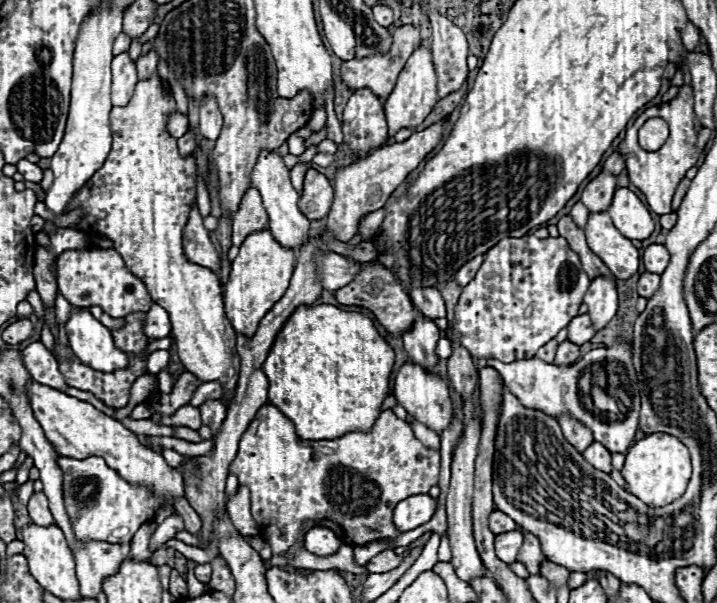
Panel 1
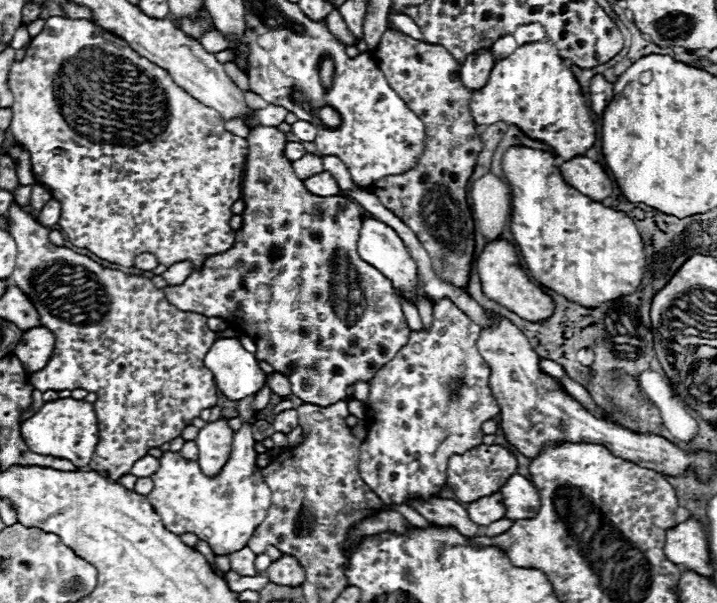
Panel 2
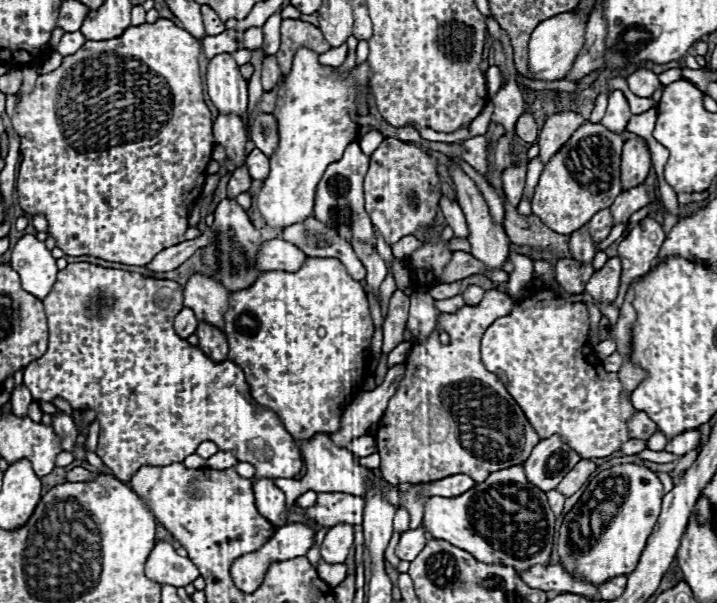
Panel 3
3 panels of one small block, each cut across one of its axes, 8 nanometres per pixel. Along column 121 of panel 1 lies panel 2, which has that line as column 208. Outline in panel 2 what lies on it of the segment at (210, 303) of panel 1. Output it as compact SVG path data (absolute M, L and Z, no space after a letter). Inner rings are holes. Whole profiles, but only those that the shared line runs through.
M52 16L46 20L44 30L32 40L24 60L12 64L10 74L8 74L8 88L14 94L12 124L10 124L14 140L30 154L32 172L34 172L34 176L38 176L36 182L42 184L46 190L50 190L52 198L62 204L62 216L60 216L58 226L60 226L60 232L74 246L86 248L86 250L94 252L96 256L100 256L108 262L114 262L114 264L122 264L122 266L132 266L134 258L138 254L150 252L164 266L192 260L194 268L200 268L202 262L206 260L206 256L232 248L234 230L228 224L232 218L230 208L240 198L240 182L244 176L248 142L246 142L246 138L238 138L232 132L228 132L224 128L224 120L218 116L218 112L214 108L208 108L202 102L194 100L186 90L176 86L164 68L150 64L150 60L138 56L122 38L102 32L90 20L72 20L72 18Z

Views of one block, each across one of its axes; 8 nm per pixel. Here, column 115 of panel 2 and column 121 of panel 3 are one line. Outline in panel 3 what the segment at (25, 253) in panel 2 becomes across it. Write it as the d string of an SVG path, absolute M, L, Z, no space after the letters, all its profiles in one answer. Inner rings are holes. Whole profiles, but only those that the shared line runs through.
M74 262L74 264L68 264L64 270L58 272L56 282L54 282L52 290L48 292L48 296L42 300L42 304L46 308L46 320L48 320L48 328L50 328L50 342L48 342L48 350L38 360L30 362L24 368L24 384L36 400L50 402L52 398L62 396L74 410L96 410L96 418L100 422L100 438L98 438L96 454L102 458L102 462L110 470L114 470L114 476L118 480L128 482L130 476L140 466L168 466L168 464L174 464L174 462L184 462L184 458L194 454L196 448L204 440L212 440L220 450L232 452L240 462L248 462L248 464L256 466L256 478L294 478L294 476L300 474L302 460L300 460L298 446L294 444L292 436L286 432L286 428L282 426L278 416L254 402L254 398L250 396L248 384L244 380L244 372L234 362L228 362L228 360L224 360L222 364L212 362L202 350L198 350L196 346L190 346L184 338L176 336L176 332L172 328L172 322L174 322L174 316L184 308L182 306L182 286L178 282L174 282L174 280L156 280L156 278L142 276L138 272L102 268L102 266L94 266L94 264L88 264L88 262Z

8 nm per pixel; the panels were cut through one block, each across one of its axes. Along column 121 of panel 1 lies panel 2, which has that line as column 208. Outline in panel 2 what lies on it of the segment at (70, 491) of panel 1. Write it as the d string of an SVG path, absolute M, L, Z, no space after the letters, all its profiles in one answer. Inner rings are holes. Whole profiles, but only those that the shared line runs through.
M242 424L234 434L230 458L212 478L206 476L196 462L182 458L178 452L164 452L158 458L160 468L152 476L154 488L148 494L164 528L176 536L186 532L196 534L208 542L218 556L242 550L270 508L270 488L264 482L262 468L256 464L256 456L250 424Z

